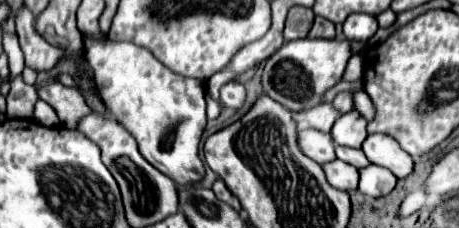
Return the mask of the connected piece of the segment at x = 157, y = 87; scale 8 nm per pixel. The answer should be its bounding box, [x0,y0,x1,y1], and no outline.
[84,34,206,184]

